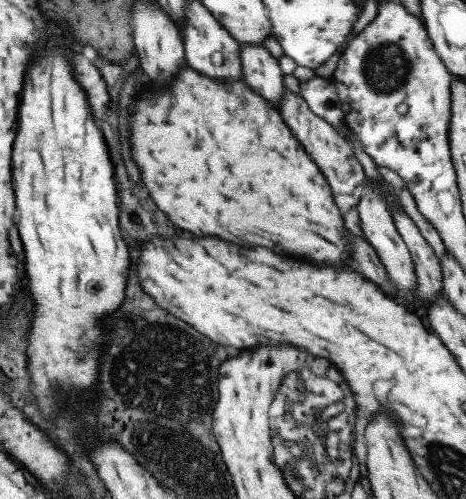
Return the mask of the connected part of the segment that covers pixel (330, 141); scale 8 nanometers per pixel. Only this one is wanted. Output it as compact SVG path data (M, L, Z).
M288 91L284 93L281 113L284 122L290 127L292 134L299 139L300 145L304 147L308 155L314 159L319 171L325 176L330 184L331 194L334 198L335 206L342 213L347 213L356 206L363 190L366 175L363 174L361 164L352 152L351 143L342 137L334 127L322 118L310 112L306 101L298 94Z

